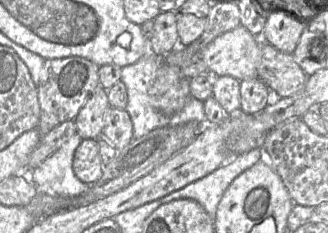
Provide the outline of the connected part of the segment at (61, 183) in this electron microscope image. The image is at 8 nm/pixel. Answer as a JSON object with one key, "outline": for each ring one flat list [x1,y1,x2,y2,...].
{"outline":[[74,134,37,168,28,168,29,178,37,192,51,196,75,197,89,190,90,185,81,182,72,168,73,155,82,140,79,134]]}

